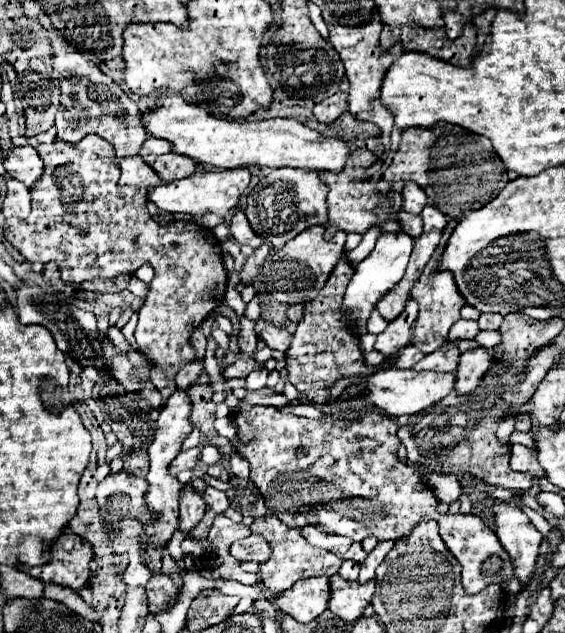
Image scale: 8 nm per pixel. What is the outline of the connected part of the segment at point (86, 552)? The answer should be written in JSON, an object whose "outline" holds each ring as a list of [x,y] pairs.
{"outline":[[[61,533],[51,545],[51,557],[43,565],[19,565],[21,571],[33,575],[43,583],[57,583],[71,587],[73,591],[89,585],[91,569],[89,559],[93,557],[91,545],[75,533]]]}

